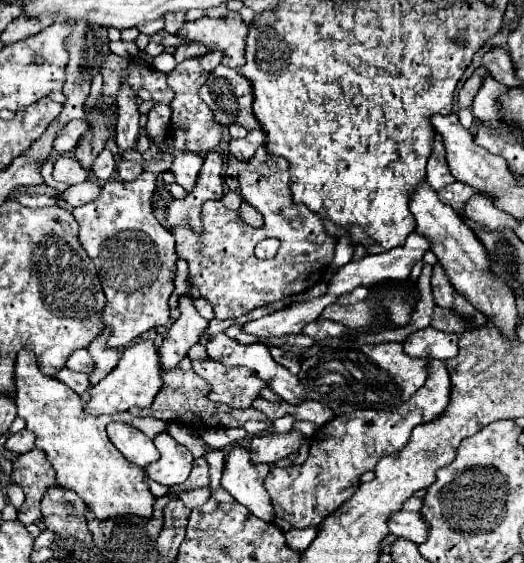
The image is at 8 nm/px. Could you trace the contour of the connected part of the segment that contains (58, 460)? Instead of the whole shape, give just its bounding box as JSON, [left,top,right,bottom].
[16,350,167,520]

